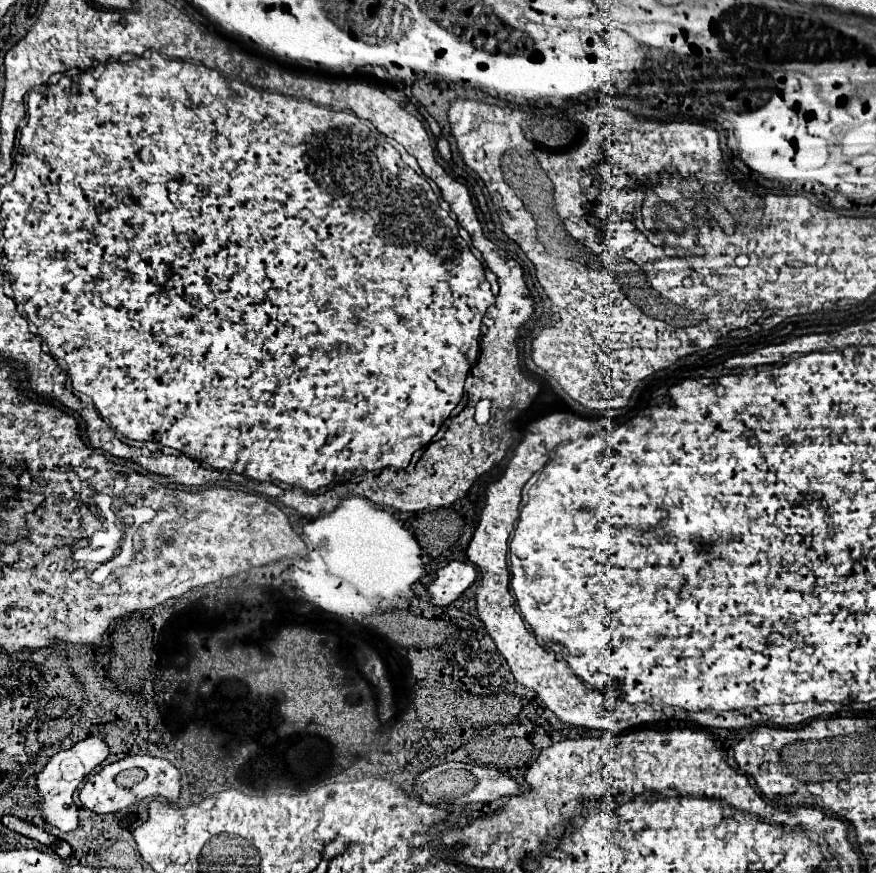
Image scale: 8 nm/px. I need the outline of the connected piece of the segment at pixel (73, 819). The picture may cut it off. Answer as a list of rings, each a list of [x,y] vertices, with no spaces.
[[[88,737],[84,741],[78,741],[70,749],[60,751],[60,753],[50,757],[48,765],[44,767],[44,771],[36,779],[38,791],[44,799],[42,801],[42,815],[50,825],[54,825],[54,827],[58,827],[60,831],[66,831],[66,833],[74,831],[78,827],[78,809],[72,803],[75,784],[80,783],[96,766],[102,763],[108,757],[108,753],[110,753],[110,747],[108,747],[106,741],[102,741],[98,737]]]

